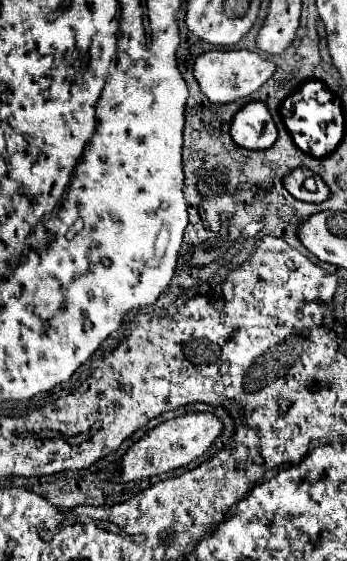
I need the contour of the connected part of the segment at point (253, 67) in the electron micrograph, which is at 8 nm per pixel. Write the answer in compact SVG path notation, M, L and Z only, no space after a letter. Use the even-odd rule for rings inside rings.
M213 49L197 57L193 65L193 75L201 85L201 91L207 95L211 103L231 103L255 93L273 73L275 63L263 59L253 51L235 51L235 49Z

